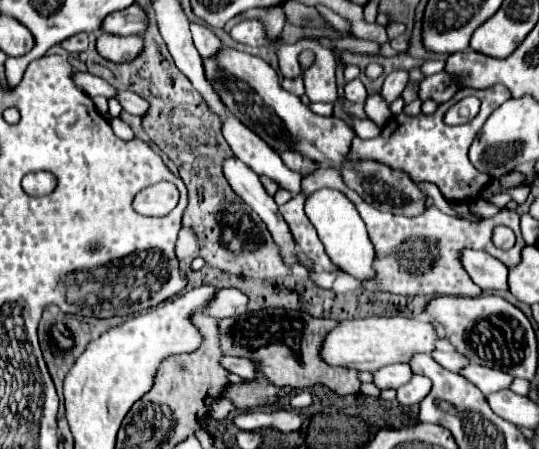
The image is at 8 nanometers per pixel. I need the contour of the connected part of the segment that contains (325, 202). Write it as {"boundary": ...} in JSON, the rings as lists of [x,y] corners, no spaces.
{"boundary":[[[329,188],[317,190],[307,198],[305,214],[311,220],[311,224],[315,226],[319,240],[325,246],[325,252],[343,272],[347,272],[349,276],[353,276],[359,282],[373,278],[373,256],[375,256],[373,244],[367,238],[365,222],[361,220],[357,208],[345,194],[341,194],[337,190],[329,190]]]}

